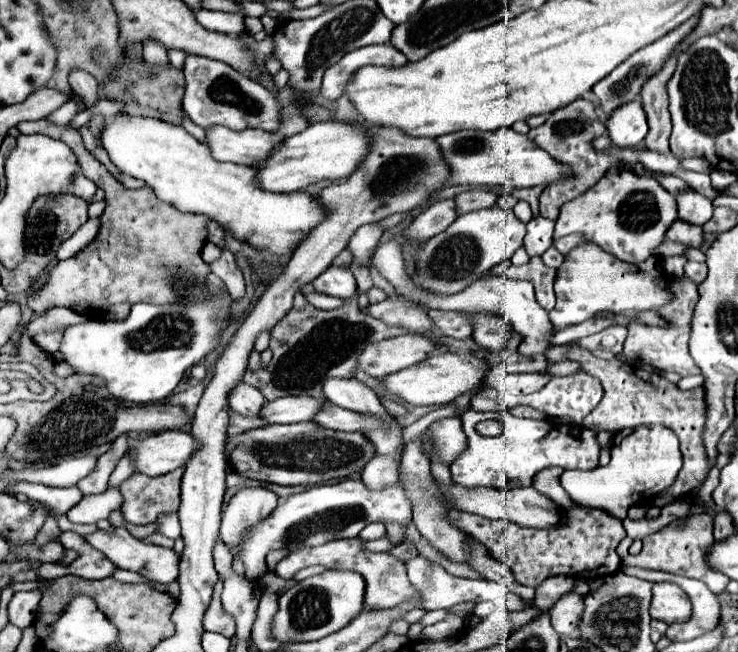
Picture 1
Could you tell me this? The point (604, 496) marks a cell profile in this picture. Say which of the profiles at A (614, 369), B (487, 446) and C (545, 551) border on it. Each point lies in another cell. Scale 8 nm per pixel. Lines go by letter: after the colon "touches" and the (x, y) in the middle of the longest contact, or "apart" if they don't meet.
A: touches (679, 447)
B: touches (580, 469)
C: touches (599, 509)

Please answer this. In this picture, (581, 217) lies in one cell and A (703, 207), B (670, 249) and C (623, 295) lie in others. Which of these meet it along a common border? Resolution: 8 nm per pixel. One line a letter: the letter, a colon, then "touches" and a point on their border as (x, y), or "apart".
A: touches (676, 207)
B: touches (659, 246)
C: touches (616, 256)

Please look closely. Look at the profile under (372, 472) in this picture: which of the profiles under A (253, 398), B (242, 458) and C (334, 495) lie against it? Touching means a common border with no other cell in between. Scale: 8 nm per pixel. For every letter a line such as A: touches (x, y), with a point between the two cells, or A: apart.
A: apart
B: touches (365, 464)
C: touches (376, 488)

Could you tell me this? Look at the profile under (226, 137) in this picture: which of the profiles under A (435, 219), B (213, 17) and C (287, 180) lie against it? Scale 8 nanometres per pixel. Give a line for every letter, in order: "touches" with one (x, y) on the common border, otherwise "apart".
A: apart
B: apart
C: touches (269, 154)

